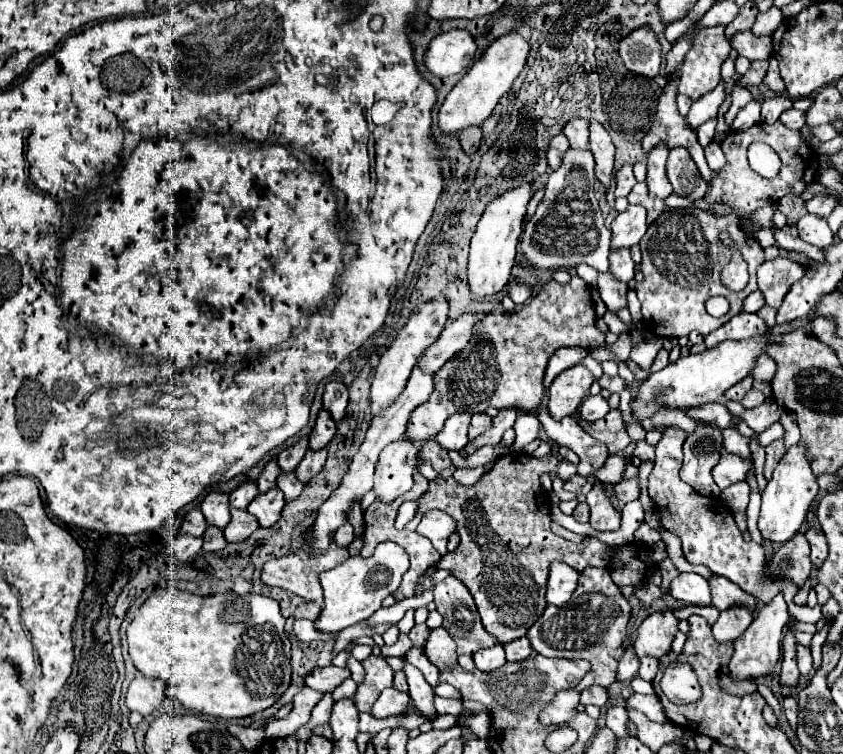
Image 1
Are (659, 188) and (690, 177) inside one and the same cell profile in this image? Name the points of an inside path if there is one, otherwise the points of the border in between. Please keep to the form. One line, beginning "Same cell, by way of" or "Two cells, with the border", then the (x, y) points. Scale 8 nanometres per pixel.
Two cells, with the border (670, 148), (669, 156), (667, 157), (666, 162), (666, 174), (669, 183), (671, 183), (672, 185), (673, 194)

